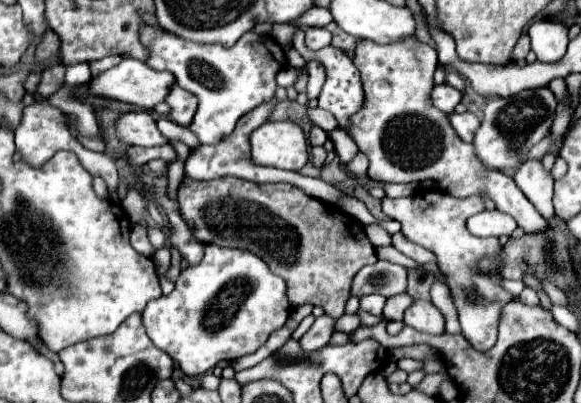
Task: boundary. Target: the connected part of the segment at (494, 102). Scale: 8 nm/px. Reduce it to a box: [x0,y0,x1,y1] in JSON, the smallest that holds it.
[473,87,557,171]

